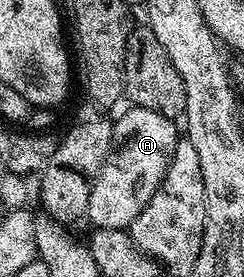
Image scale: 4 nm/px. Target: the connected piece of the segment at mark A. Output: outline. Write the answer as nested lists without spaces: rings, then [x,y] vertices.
[[[130,106],[128,110],[115,119],[115,142],[93,179],[87,212],[88,222],[91,221],[93,227],[129,229],[135,217],[139,217],[139,213],[148,207],[155,189],[159,189],[177,148],[179,127],[174,120],[142,107]]]

